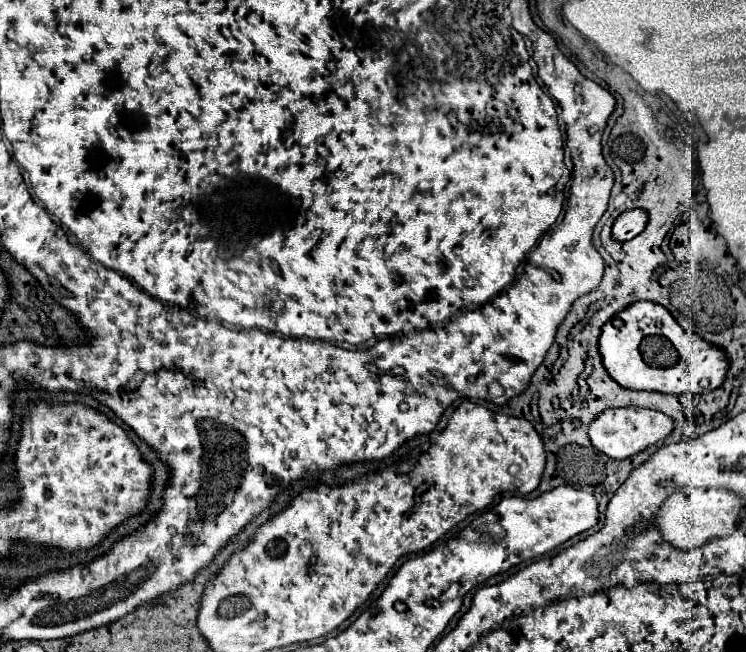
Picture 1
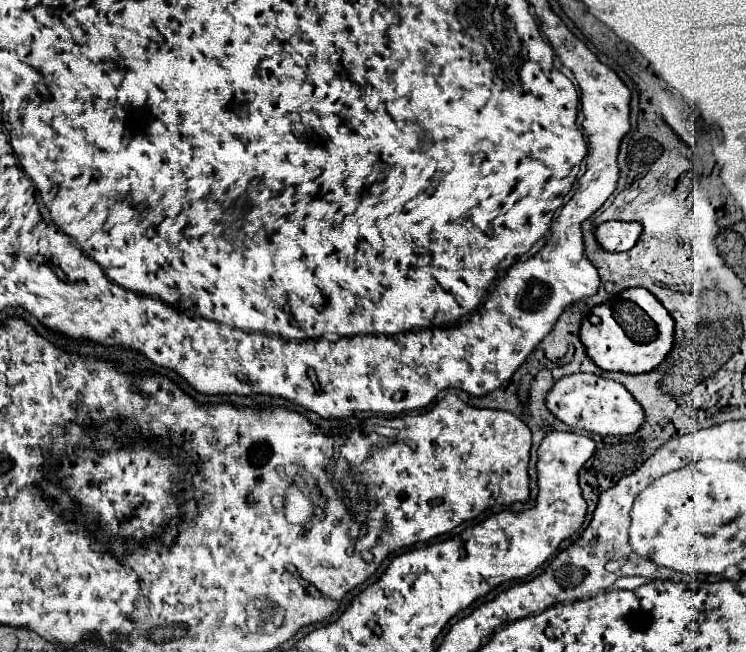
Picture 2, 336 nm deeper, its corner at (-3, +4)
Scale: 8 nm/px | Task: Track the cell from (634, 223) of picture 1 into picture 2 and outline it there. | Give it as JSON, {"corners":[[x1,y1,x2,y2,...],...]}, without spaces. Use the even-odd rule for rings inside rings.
{"corners":[[603,222,595,230,595,238,607,252,625,252,637,244,643,228,639,222]]}

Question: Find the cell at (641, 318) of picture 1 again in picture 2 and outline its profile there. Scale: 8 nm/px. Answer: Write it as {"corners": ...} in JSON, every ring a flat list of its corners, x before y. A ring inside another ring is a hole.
{"corners":[[629,288,593,308,593,314,601,318,599,324,591,324,587,318,581,324,579,338,587,356,609,372,641,374,657,368,673,346,673,318,661,302,653,298,645,288]]}

